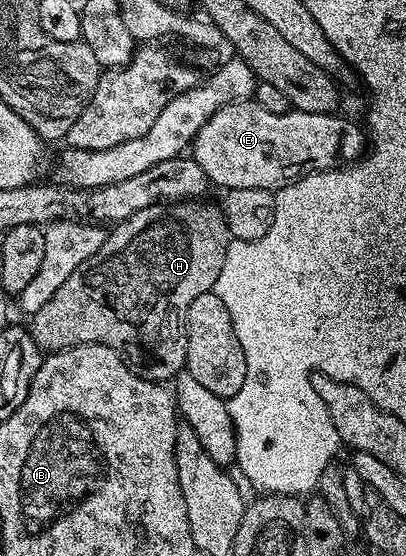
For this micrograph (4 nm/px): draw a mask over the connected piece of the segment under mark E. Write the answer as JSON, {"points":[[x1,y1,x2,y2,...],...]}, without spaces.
{"points":[[254,100,235,101,232,105,221,107,217,115,197,131,193,138,193,156,196,163,205,171,212,186,220,185,226,191,237,187,261,187,278,191,293,184,300,177,310,173,323,173,327,169,337,169,352,164,364,156,365,133,351,121,335,113,274,113,265,111,265,107,256,105]]}

